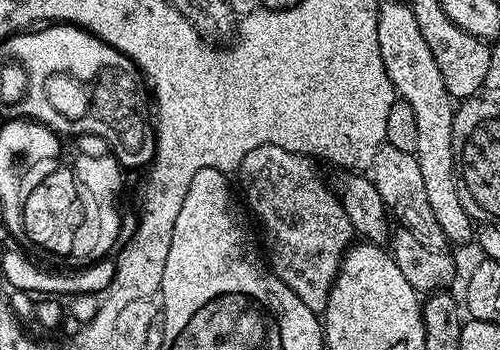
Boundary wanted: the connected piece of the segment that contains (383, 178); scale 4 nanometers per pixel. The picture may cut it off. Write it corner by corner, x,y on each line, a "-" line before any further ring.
383,145
376,153
376,159
372,161
368,177
385,201
387,212
395,220
398,218
397,222
407,227
416,237
416,241
420,241
420,245
437,251
447,250
448,240
436,222
436,213
432,213
428,192
424,189
424,177
420,173
420,165
414,153
404,153
401,149
392,149
388,145

